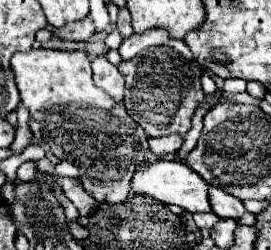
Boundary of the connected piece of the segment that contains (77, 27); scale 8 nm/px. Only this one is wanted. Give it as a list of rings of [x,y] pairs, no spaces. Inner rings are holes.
[[[85,18],[85,20],[79,20],[79,22],[73,22],[73,24],[67,24],[63,28],[51,28],[49,24],[45,26],[53,36],[61,38],[61,40],[69,40],[69,42],[89,42],[89,38],[93,36],[93,22],[91,18]]]

